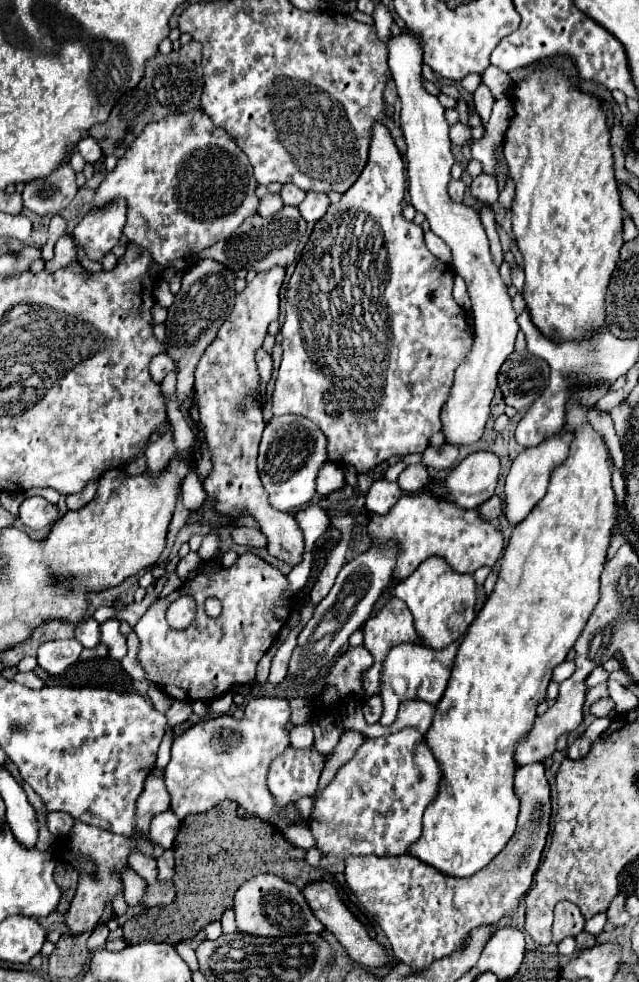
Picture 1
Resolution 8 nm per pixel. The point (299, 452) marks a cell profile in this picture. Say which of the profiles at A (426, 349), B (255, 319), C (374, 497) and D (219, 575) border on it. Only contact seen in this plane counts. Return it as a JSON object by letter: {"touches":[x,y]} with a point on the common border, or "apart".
{"A":{"touches":[314,424]},"B":{"touches":[260,479]},"C":"apart","D":"apart"}

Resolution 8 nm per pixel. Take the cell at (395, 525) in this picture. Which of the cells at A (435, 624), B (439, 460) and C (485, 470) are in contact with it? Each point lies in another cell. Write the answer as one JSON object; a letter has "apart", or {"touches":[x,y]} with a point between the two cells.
{"A":{"touches":[429,558]},"B":"apart","C":{"touches":[458,505]}}

